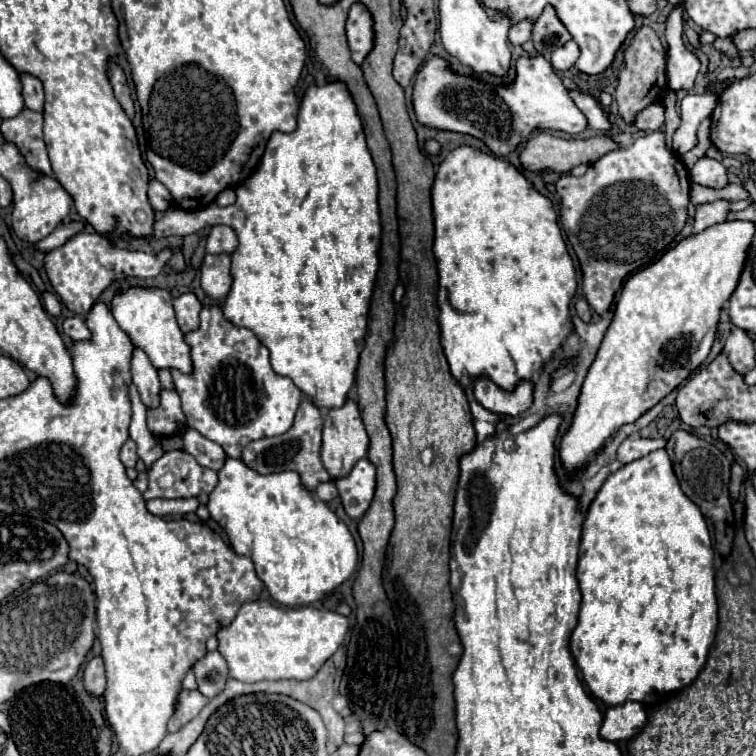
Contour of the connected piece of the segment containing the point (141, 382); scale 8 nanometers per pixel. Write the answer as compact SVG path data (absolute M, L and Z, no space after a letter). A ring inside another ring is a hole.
M134 347L134 351L132 351L130 373L132 373L134 385L140 391L140 397L144 401L144 405L146 407L156 407L158 393L160 393L158 373L156 373L156 367L150 363L148 355L140 347Z

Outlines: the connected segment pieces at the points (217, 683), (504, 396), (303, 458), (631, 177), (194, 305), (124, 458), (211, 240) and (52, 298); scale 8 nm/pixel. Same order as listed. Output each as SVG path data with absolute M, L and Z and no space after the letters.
M218 651L206 653L202 659L194 663L194 675L198 683L198 691L206 697L212 697L222 691L226 677L228 677L228 665L224 657Z
M482 375L474 379L474 397L480 405L494 413L516 417L532 405L532 383L520 379L512 391L506 391Z
M304 397L296 411L294 425L284 435L248 443L242 451L242 461L260 473L280 473L288 469L298 471L304 487L312 491L318 483L330 481L330 475L320 461L320 447L322 447L322 415L320 415L320 409L308 397Z
M654 131L626 149L606 153L582 177L562 175L556 191L562 205L560 221L580 261L584 297L602 315L626 275L654 263L682 231L688 217L690 177L680 157L666 147L664 131Z
M188 291L188 293L184 293L184 295L174 299L176 321L178 321L178 325L180 325L180 329L184 333L194 331L200 325L200 319L198 319L200 309L202 309L202 305L200 305L198 297L192 291Z
M128 439L120 451L120 461L124 463L124 467L134 467L138 461L138 453L136 453L136 443L132 439Z
M214 225L206 241L206 253L232 253L236 245L238 245L238 237L232 227Z
M44 291L42 293L42 299L44 299L44 309L52 315L52 317L60 317L62 315L62 305L58 301L58 297L50 291Z

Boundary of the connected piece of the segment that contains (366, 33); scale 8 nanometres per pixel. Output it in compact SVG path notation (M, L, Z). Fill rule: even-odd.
M356 1L348 11L346 35L348 35L348 47L352 51L352 61L360 65L374 49L374 39L376 39L372 13L360 1Z

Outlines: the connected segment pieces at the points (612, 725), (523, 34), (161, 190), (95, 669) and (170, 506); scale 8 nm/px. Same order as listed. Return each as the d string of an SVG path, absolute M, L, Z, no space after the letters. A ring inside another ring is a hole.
M626 701L610 707L604 715L600 735L608 741L622 741L638 735L646 723L646 709L642 703Z
M522 19L510 27L510 41L514 45L524 45L530 39L530 33L532 33L532 21Z
M150 181L148 199L154 211L168 211L172 207L172 195L160 181Z
M100 655L92 657L86 665L84 673L84 689L92 697L102 697L106 691L106 669Z
M152 499L152 501L146 501L146 507L152 515L158 515L158 517L186 515L196 511L198 499Z

